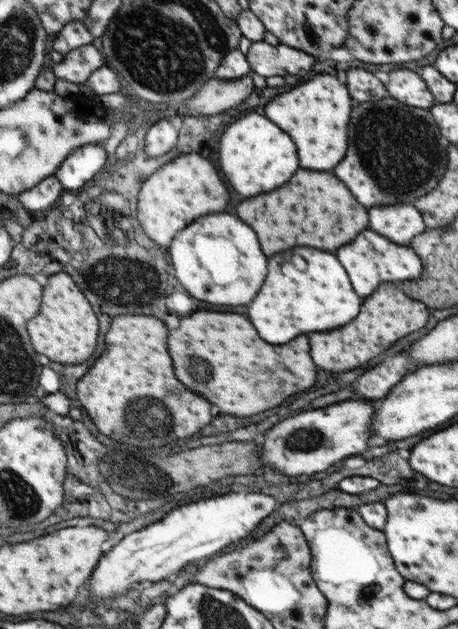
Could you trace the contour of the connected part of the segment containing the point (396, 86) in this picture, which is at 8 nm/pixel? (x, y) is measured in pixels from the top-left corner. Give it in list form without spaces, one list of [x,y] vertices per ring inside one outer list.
[[[408,69],[391,71],[385,87],[392,99],[412,107],[429,110],[436,103],[434,95],[427,89],[419,71],[408,71]]]

